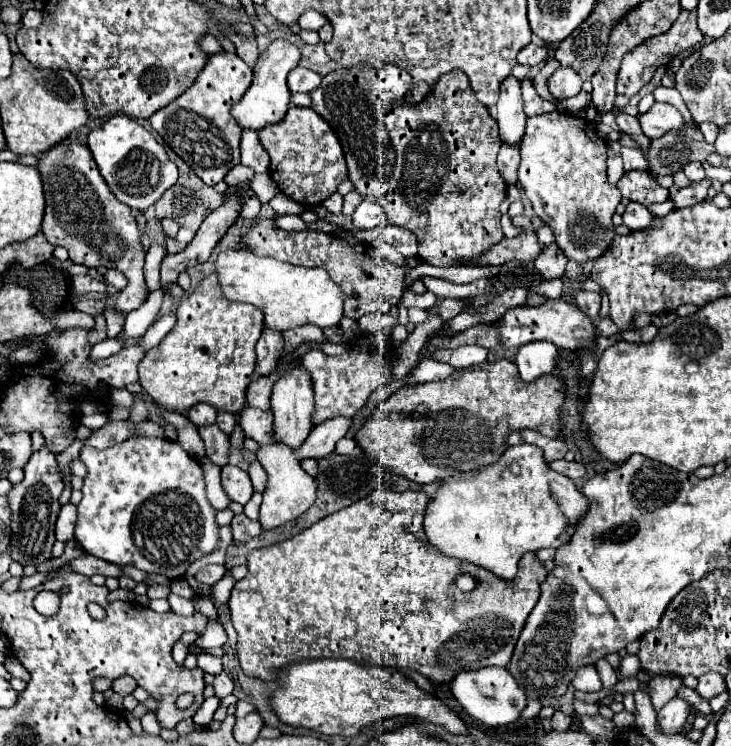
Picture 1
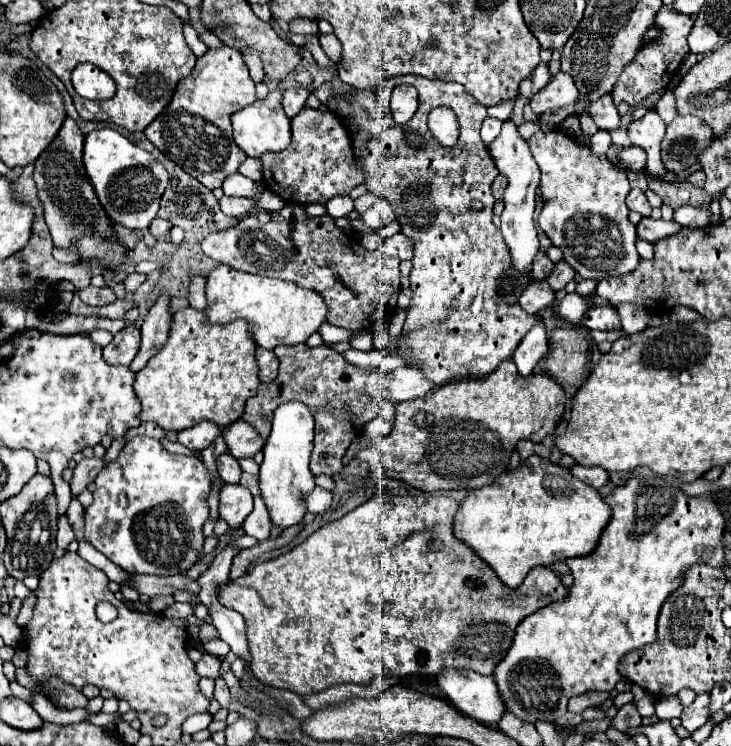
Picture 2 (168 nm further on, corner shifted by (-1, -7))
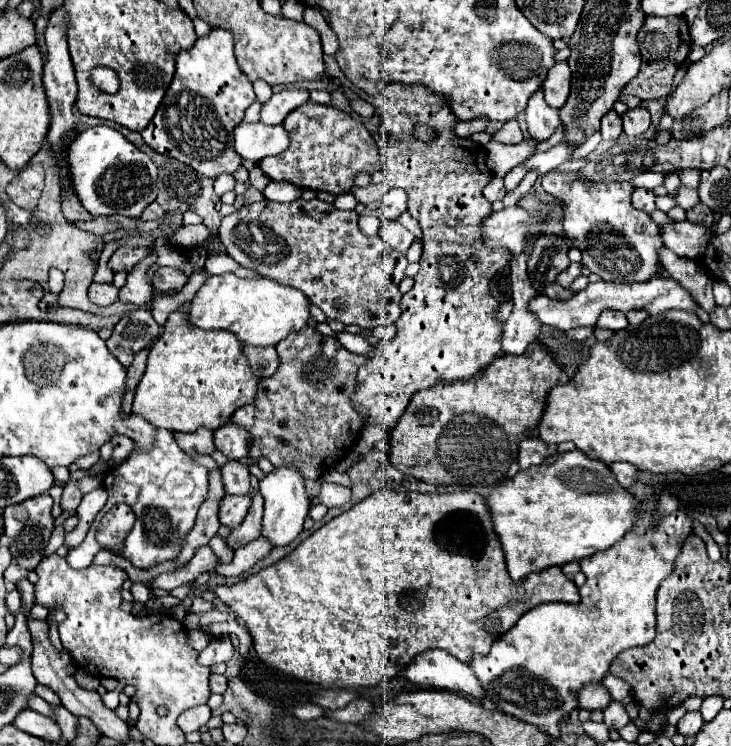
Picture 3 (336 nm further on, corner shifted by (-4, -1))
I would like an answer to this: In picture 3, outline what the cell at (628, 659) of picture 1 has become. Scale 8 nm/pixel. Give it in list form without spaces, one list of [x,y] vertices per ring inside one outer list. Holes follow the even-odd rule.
[[[615,700],[603,710],[603,716],[605,716],[605,724],[611,730],[621,730],[627,722],[631,722],[631,718],[625,712],[625,706],[621,702],[615,702]]]

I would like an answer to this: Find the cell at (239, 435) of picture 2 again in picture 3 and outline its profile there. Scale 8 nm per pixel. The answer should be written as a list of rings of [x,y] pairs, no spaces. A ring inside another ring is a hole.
[[[233,422],[217,428],[213,432],[213,442],[219,452],[223,452],[229,460],[241,460],[249,456],[251,436],[247,430],[237,428]]]

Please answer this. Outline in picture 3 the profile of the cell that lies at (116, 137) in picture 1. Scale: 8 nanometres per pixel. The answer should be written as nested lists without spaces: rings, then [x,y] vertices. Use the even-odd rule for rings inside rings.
[[[105,124],[77,134],[69,146],[69,176],[81,206],[93,216],[141,216],[157,198],[157,166],[121,132]]]

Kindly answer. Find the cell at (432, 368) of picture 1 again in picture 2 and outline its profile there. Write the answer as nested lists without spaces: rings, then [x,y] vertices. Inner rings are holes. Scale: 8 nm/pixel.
[[[304,344],[296,346],[276,346],[274,354],[280,360],[278,376],[270,384],[260,384],[258,394],[252,396],[246,402],[246,410],[242,420],[250,422],[262,438],[268,438],[270,434],[270,422],[274,410],[288,400],[300,400],[304,402],[316,420],[316,438],[314,438],[314,450],[312,450],[312,474],[326,474],[332,476],[342,470],[342,456],[350,442],[363,431],[364,427],[376,414],[380,407],[380,400],[388,398],[394,404],[402,400],[414,400],[424,396],[428,390],[434,388],[434,382],[426,380],[426,376],[412,366],[400,368],[384,374],[384,378],[376,380],[376,372],[372,370],[360,370],[352,364],[348,364],[342,354],[328,348],[326,344],[318,348],[306,348]]]

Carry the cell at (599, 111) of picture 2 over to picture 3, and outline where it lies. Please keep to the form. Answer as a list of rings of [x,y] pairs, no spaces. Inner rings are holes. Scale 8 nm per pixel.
[[[611,110],[601,120],[601,136],[603,136],[603,140],[615,140],[615,138],[619,138],[621,132],[623,132],[623,128],[621,128],[621,116],[615,110]]]

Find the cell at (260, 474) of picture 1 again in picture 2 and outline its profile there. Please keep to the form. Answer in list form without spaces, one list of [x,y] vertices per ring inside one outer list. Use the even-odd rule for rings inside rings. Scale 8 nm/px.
[[[254,496],[254,510],[244,520],[242,528],[248,536],[254,536],[258,540],[266,540],[270,536],[272,522],[270,522],[270,514],[266,510],[266,504],[264,504],[262,496]]]

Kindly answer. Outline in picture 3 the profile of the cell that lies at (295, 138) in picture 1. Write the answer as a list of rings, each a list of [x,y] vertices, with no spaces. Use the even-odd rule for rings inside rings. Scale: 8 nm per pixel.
[[[307,100],[285,118],[283,128],[289,132],[289,148],[277,156],[267,156],[257,162],[271,180],[283,180],[299,188],[323,190],[337,196],[351,190],[355,174],[375,174],[385,164],[381,150],[365,126],[339,108]]]

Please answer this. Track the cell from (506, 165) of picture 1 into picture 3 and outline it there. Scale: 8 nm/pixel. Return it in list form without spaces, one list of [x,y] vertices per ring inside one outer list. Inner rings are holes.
[[[493,178],[485,188],[483,188],[483,198],[493,204],[495,200],[503,200],[505,198],[505,186],[501,178]]]

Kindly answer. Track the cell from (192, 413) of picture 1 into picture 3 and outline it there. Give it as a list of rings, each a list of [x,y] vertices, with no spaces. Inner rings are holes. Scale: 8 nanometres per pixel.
[[[199,428],[197,432],[191,432],[191,434],[177,432],[177,434],[175,434],[175,440],[177,440],[179,448],[181,448],[183,452],[187,452],[189,456],[211,454],[211,452],[215,450],[215,444],[213,444],[213,432],[207,430],[207,428]]]

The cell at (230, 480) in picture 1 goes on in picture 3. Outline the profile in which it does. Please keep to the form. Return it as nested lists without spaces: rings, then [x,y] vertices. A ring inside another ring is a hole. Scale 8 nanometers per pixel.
[[[225,496],[219,504],[219,522],[231,530],[241,526],[241,520],[245,520],[249,504],[249,496]]]

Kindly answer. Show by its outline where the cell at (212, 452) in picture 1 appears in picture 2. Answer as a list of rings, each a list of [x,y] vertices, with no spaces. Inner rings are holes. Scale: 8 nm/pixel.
[[[226,452],[226,454],[218,456],[216,466],[218,466],[218,474],[220,474],[220,478],[222,478],[224,482],[236,484],[236,482],[240,480],[242,470],[240,470],[240,466],[238,466],[238,462],[236,462],[236,458],[234,458],[232,454],[228,454],[228,452]]]

